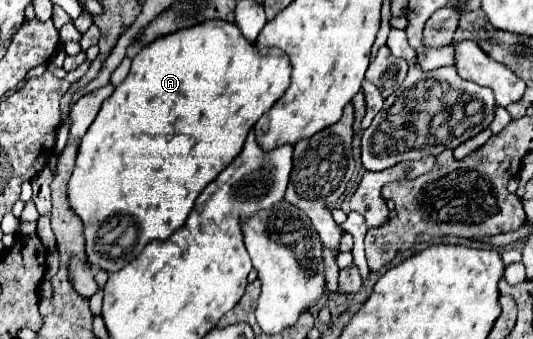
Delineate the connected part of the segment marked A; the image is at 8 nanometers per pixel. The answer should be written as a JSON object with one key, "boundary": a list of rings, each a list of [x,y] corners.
{"boundary":[[[211,19],[199,25],[193,25],[189,29],[183,31],[175,31],[171,35],[163,35],[159,39],[155,39],[155,43],[145,45],[131,63],[131,71],[127,75],[127,79],[115,87],[113,95],[109,99],[103,101],[101,111],[97,113],[95,121],[91,123],[91,127],[87,129],[87,133],[83,135],[81,143],[79,143],[79,153],[77,153],[77,163],[75,163],[75,171],[69,179],[69,203],[75,209],[75,213],[81,217],[83,225],[85,225],[85,239],[87,239],[87,259],[91,265],[101,267],[105,271],[117,271],[121,267],[125,267],[127,263],[131,263],[149,241],[155,239],[167,239],[175,229],[183,227],[185,219],[189,217],[193,203],[197,199],[197,195],[207,187],[209,181],[213,181],[241,151],[245,137],[249,133],[249,129],[257,123],[257,119],[269,111],[273,107],[273,103],[287,91],[291,83],[291,61],[287,57],[285,51],[279,51],[277,47],[265,47],[263,51],[259,51],[255,47],[255,43],[247,41],[241,35],[241,29],[237,27],[237,23],[225,21],[225,19]]]}

